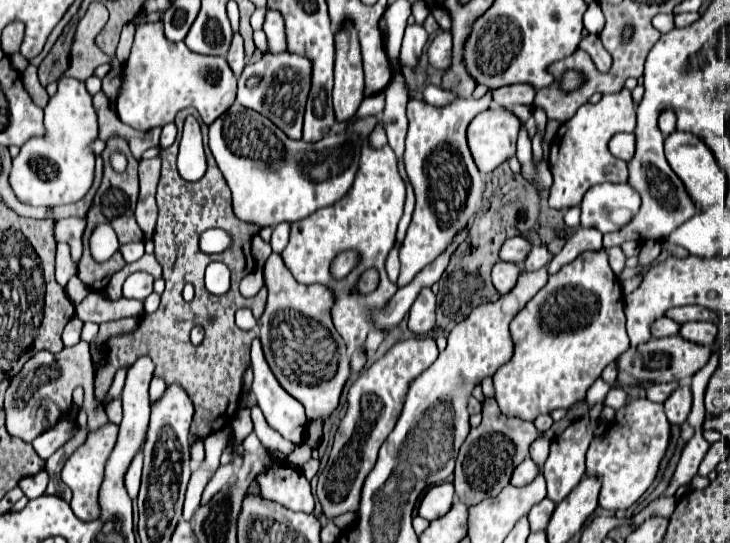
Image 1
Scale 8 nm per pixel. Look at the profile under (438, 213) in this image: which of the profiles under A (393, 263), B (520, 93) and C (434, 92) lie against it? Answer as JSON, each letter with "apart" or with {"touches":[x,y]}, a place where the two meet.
{"A":{"touches":[400,263]},"B":{"touches":[491,97]},"C":{"touches":[438,105]}}

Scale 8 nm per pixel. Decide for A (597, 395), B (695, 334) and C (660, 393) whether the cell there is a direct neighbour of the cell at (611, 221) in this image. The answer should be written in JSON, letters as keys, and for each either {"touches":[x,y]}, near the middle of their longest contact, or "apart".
{"A":"apart","B":"apart","C":"apart"}

